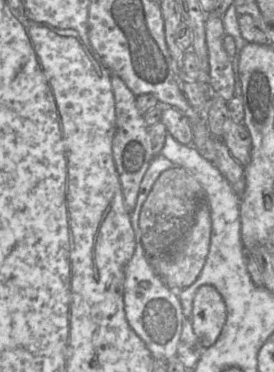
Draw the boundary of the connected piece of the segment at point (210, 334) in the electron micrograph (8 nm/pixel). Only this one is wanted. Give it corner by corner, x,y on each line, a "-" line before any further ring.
205,284
197,290
190,320
201,345
212,346
226,322
226,305
215,287

